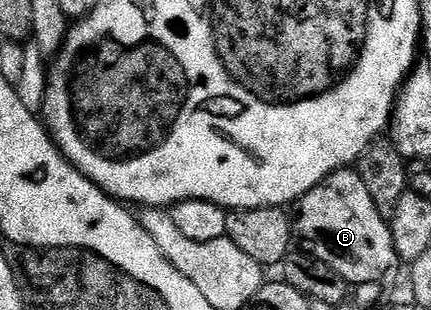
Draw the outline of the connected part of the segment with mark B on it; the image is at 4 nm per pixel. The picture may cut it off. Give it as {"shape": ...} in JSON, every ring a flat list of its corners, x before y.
{"shape":[[357,170,331,172,310,193,297,201,296,236,311,248,313,259,326,263,348,285,377,284,400,264,390,240,390,225,376,210,368,186]]}

